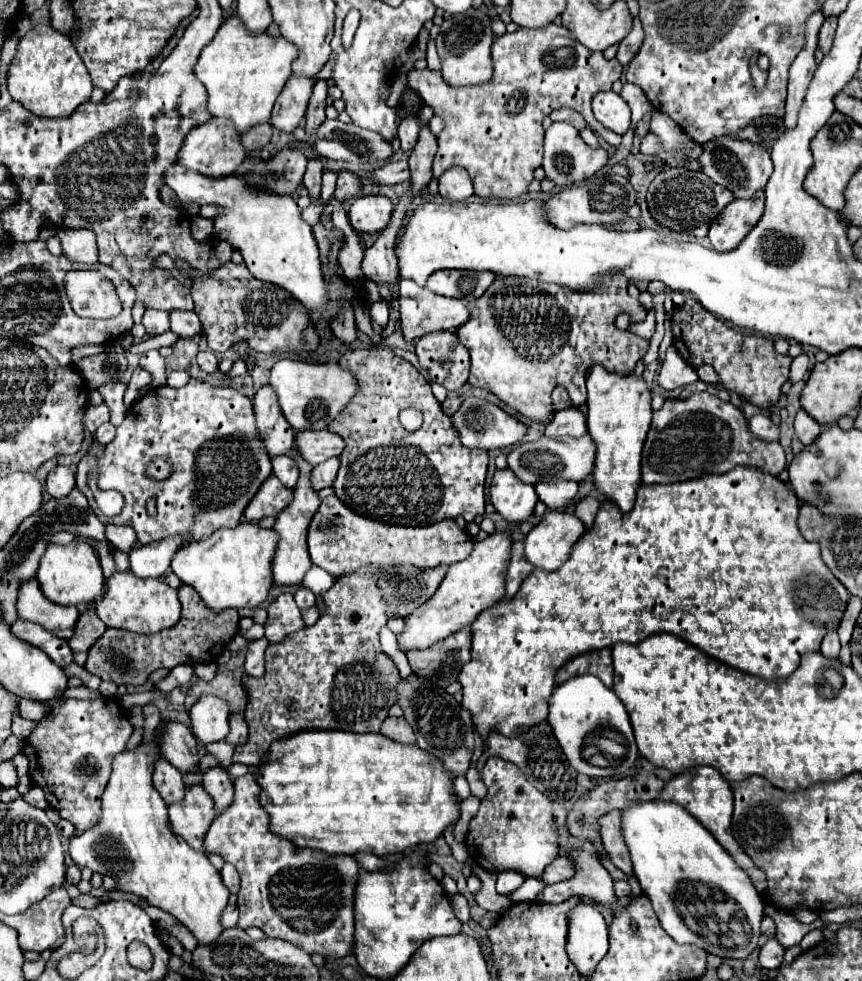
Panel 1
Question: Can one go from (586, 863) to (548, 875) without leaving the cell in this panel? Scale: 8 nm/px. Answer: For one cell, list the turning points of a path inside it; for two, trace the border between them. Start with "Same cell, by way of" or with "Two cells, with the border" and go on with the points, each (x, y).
Two cells, with the border (547, 885), (551, 885), (552, 883), (564, 882), (565, 880), (569, 880), (569, 878), (572, 878), (576, 874), (575, 861), (568, 854)

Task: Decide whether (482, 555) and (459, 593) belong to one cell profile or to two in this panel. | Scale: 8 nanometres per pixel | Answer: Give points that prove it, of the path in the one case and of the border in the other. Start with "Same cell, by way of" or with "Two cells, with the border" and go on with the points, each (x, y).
Same cell, by way of (472, 576)

